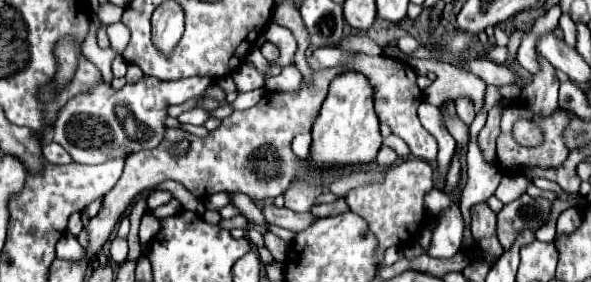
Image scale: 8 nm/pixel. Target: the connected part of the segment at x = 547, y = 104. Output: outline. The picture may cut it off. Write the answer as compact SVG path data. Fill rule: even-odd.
M539 56L539 62L541 62L541 72L535 74L531 84L523 88L523 100L527 106L531 106L531 110L537 116L549 118L559 110L557 104L559 80L555 78L555 68L545 58Z

